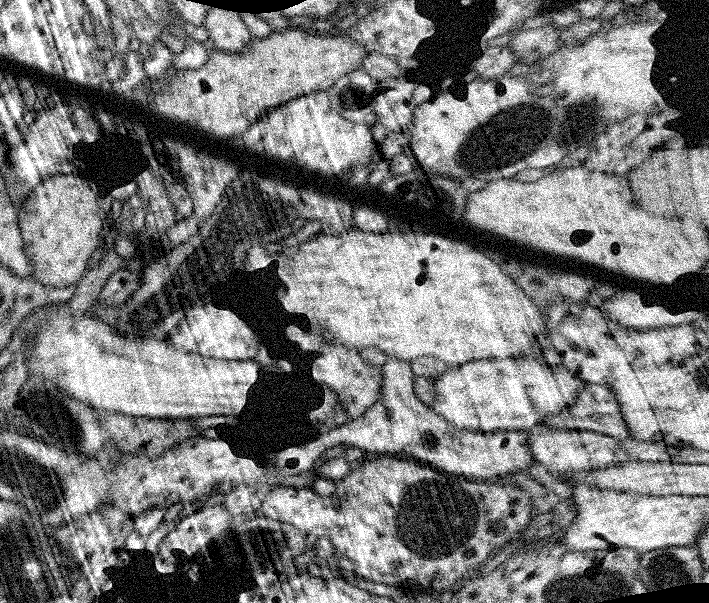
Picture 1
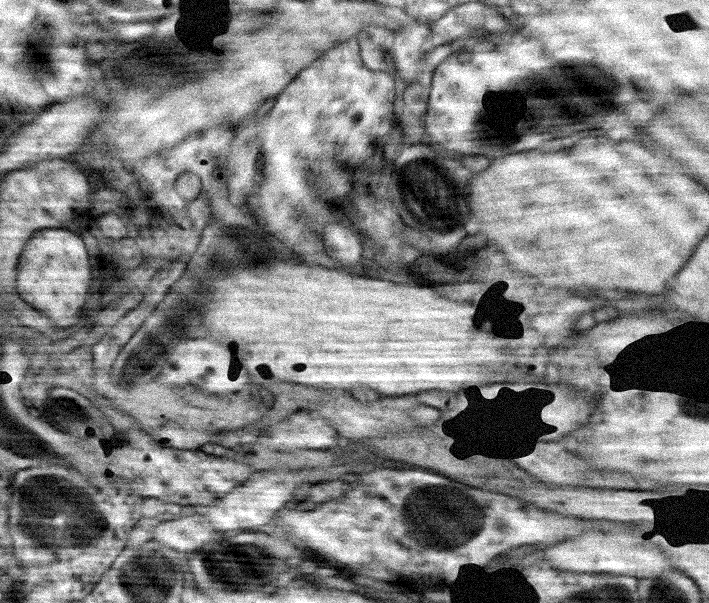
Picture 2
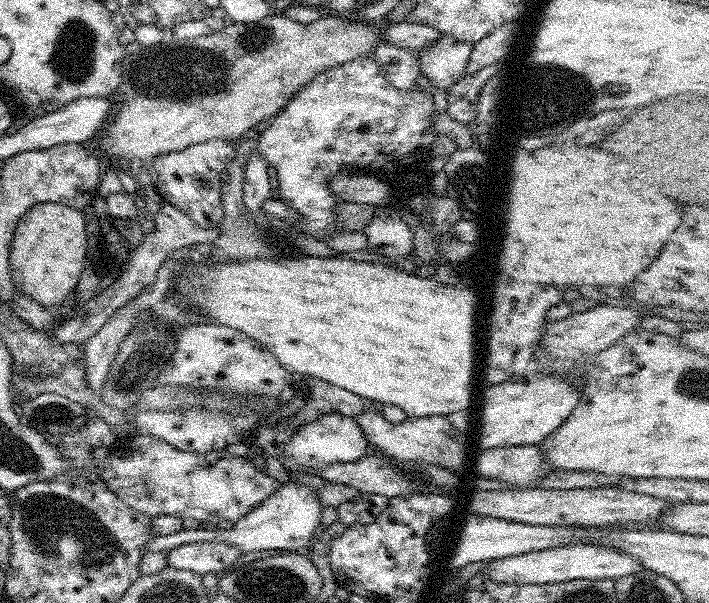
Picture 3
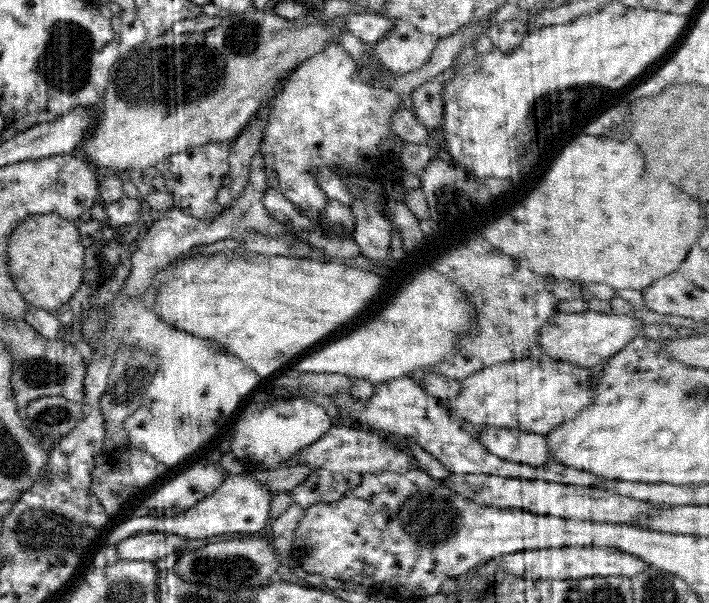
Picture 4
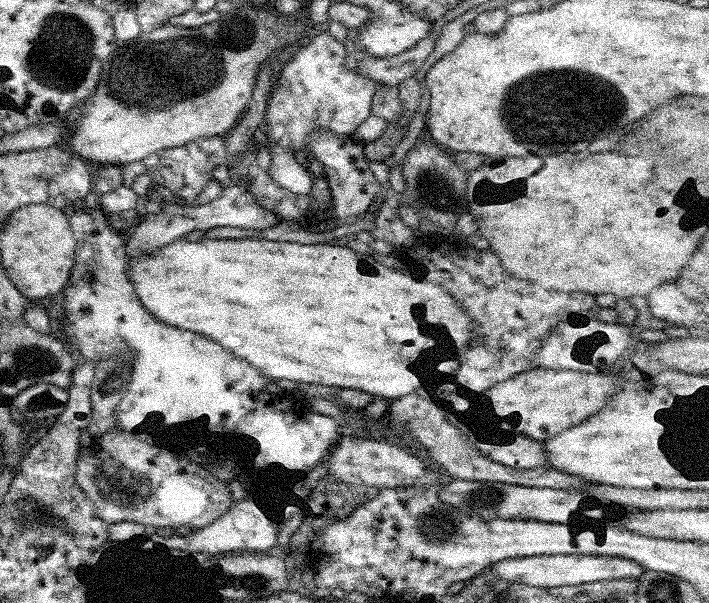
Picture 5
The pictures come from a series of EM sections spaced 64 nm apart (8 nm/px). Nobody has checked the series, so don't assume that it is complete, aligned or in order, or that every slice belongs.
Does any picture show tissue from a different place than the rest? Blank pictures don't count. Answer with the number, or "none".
none

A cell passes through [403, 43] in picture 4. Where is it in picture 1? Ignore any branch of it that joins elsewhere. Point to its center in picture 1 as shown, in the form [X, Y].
[392, 108]

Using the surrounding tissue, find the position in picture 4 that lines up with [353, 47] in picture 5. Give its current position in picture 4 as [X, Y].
[361, 56]

